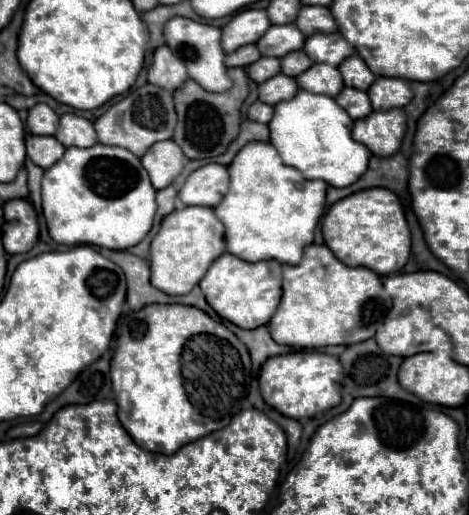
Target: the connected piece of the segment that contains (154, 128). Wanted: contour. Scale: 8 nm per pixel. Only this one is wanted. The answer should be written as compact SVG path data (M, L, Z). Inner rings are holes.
M144 84L142 88L130 92L124 100L120 100L118 104L110 106L106 114L102 114L94 128L98 134L98 142L100 144L110 144L110 146L122 146L130 152L134 152L134 156L144 156L146 150L160 140L168 140L172 138L174 132L174 124L176 124L176 112L174 112L174 100L172 94L166 92L164 88L152 86L152 84Z

